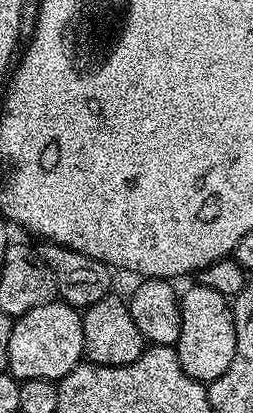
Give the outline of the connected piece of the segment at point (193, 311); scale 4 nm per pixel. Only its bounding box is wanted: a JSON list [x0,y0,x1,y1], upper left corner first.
[176,283,236,382]

